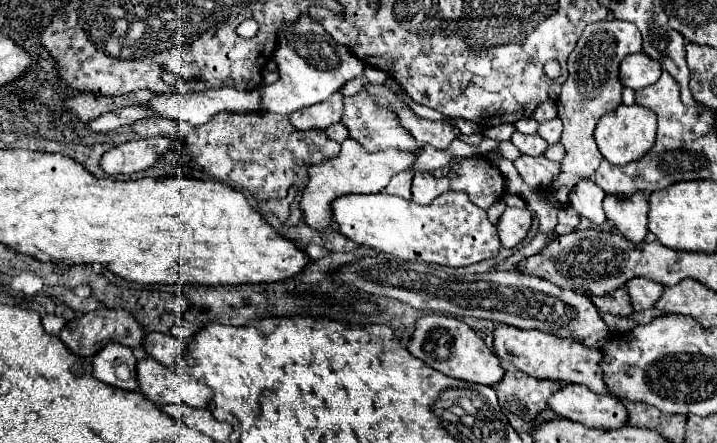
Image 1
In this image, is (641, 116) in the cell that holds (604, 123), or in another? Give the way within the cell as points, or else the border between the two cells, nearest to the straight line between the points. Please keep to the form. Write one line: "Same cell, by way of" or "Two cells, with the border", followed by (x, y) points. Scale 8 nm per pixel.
Same cell, by way of (625, 134)

